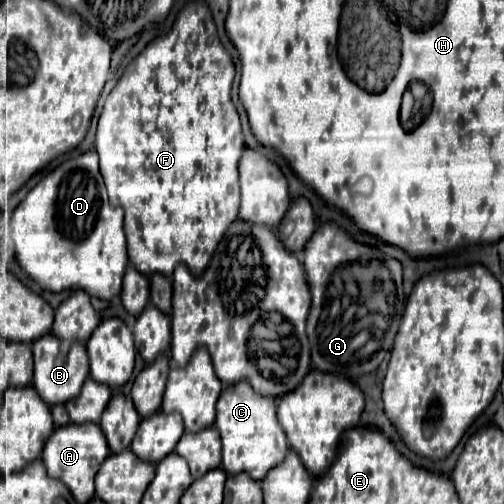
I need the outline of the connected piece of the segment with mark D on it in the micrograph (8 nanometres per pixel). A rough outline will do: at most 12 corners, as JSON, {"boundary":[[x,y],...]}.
{"boundary":[[96,151],[14,209],[16,259],[42,289],[120,293],[120,207]]}

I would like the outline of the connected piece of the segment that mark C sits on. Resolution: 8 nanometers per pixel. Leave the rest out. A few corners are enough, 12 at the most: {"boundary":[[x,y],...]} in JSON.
{"boundary":[[220,393],[222,467],[260,481],[286,457],[276,401]]}

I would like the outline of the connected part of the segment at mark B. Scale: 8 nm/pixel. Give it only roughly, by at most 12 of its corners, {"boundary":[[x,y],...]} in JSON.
{"boundary":[[36,339],[34,381],[48,405],[80,393],[88,377],[86,347],[62,355],[60,339]]}

